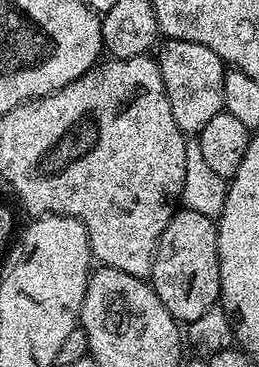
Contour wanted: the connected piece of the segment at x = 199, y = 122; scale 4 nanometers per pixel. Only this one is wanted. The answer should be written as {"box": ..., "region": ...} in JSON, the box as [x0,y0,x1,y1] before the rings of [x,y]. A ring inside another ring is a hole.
{"box":[157,39,225,133],"region":[[[180,39],[162,40],[163,48],[157,54],[161,77],[165,81],[165,93],[169,97],[169,109],[173,109],[173,121],[184,133],[197,133],[209,125],[219,111],[224,110],[225,64],[213,49],[197,45],[197,41]]]}

